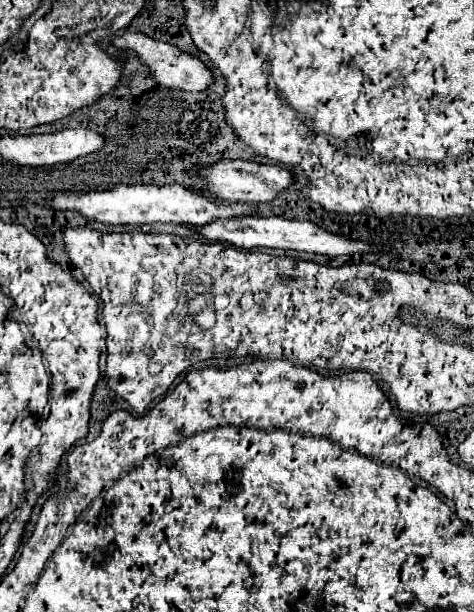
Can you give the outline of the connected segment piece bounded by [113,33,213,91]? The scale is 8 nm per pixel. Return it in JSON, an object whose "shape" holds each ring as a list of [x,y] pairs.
{"shape":[[[125,33],[123,37],[117,37],[113,41],[113,45],[119,49],[135,51],[139,55],[139,59],[151,69],[151,73],[155,75],[155,81],[163,87],[173,87],[173,89],[181,89],[181,91],[205,91],[213,83],[211,69],[205,67],[205,63],[199,57],[193,57],[173,45],[149,39],[143,33]]]}

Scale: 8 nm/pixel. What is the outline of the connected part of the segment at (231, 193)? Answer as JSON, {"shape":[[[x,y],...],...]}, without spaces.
{"shape":[[[221,161],[213,167],[199,169],[199,175],[209,183],[209,195],[219,201],[247,201],[247,203],[269,203],[277,199],[281,191],[293,185],[295,177],[279,165],[259,165],[253,161]]]}

